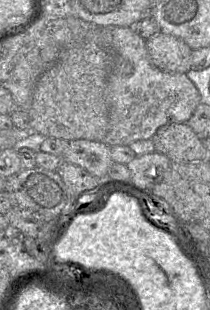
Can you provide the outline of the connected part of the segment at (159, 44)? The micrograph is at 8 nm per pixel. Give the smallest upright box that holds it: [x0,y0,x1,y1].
[146,30,193,73]

